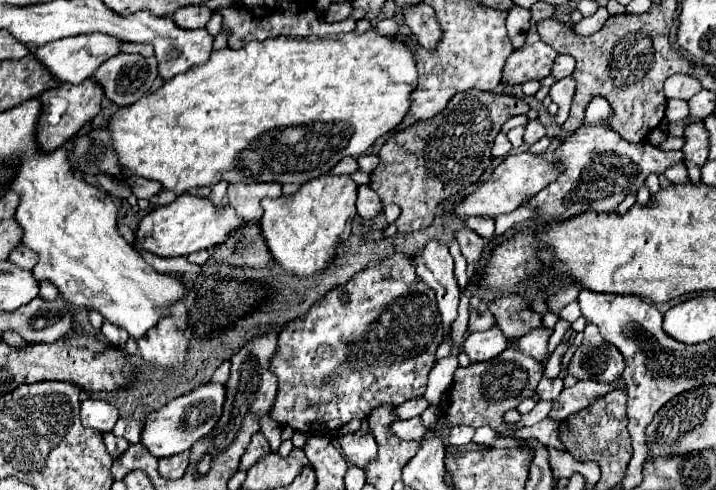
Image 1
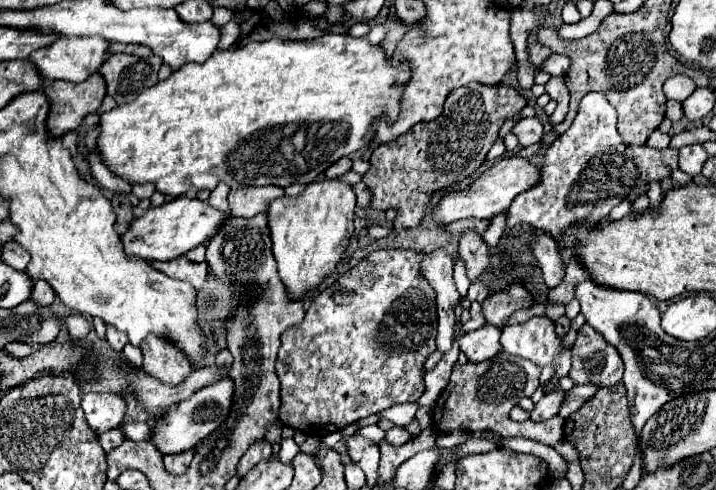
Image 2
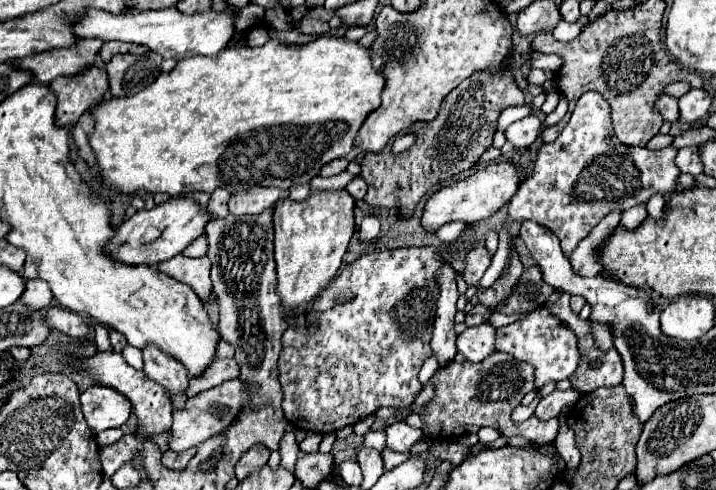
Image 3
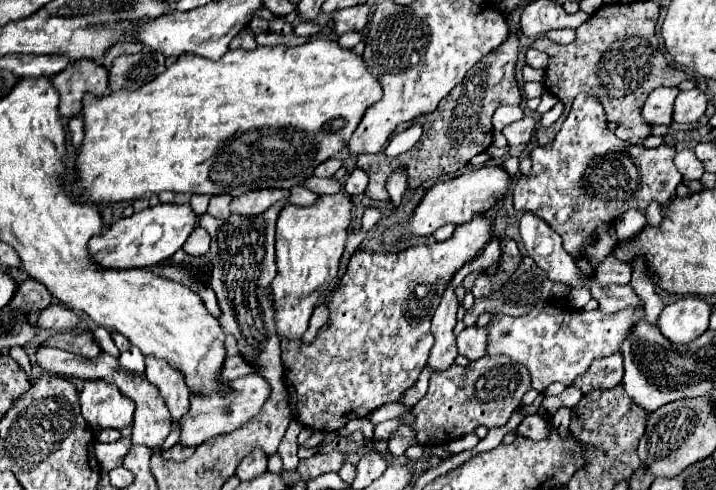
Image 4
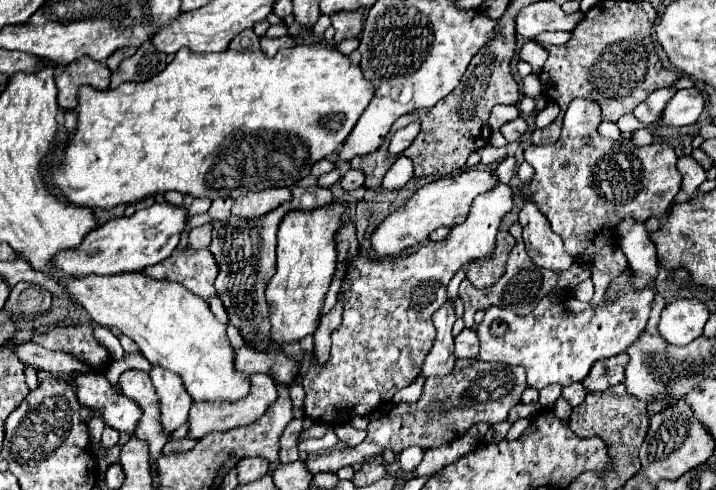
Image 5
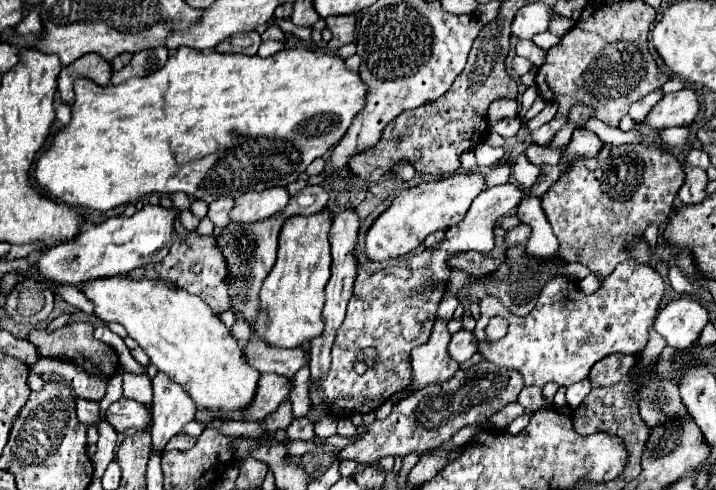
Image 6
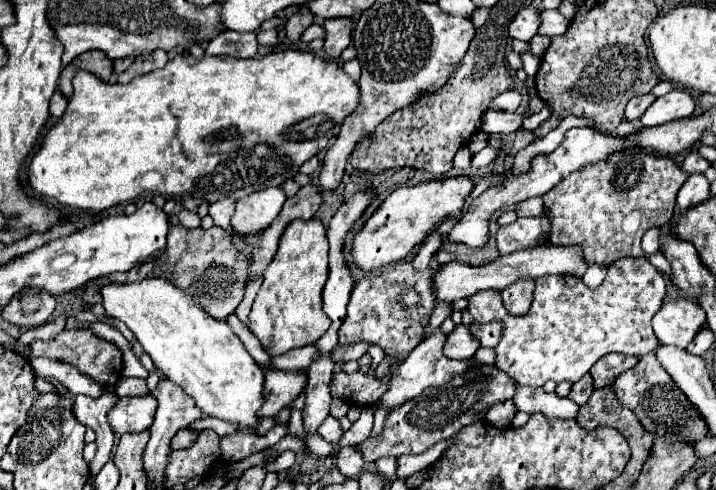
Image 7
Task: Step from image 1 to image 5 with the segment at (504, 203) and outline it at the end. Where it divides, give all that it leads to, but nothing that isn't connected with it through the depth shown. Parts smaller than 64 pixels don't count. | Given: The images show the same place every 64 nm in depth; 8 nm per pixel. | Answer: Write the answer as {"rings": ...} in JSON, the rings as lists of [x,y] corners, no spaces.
{"rings":[[[472,170],[472,172],[464,172],[458,174],[454,178],[442,178],[436,180],[432,184],[422,186],[406,204],[406,208],[394,212],[392,216],[388,216],[378,230],[372,234],[372,248],[378,256],[396,256],[406,248],[418,246],[422,242],[426,242],[426,238],[430,236],[430,232],[434,232],[440,226],[456,226],[462,224],[468,218],[470,206],[474,202],[476,196],[490,192],[492,188],[498,186],[498,176],[490,170]]]}

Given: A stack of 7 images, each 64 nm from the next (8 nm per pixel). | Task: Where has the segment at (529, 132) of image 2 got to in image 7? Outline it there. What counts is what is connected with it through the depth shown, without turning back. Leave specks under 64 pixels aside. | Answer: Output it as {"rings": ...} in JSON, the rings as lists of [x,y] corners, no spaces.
{"rings":[[[488,110],[484,114],[482,130],[486,134],[510,134],[510,132],[516,132],[520,126],[522,126],[522,116],[520,114]]]}

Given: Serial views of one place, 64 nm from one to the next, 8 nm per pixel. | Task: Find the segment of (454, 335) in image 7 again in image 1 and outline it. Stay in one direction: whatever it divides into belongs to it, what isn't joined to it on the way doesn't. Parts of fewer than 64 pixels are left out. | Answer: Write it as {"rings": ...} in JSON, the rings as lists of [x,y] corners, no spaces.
{"rings":[[[490,328],[486,332],[472,332],[464,340],[464,352],[470,362],[486,362],[498,356],[508,348],[508,338],[500,332],[500,328]]]}

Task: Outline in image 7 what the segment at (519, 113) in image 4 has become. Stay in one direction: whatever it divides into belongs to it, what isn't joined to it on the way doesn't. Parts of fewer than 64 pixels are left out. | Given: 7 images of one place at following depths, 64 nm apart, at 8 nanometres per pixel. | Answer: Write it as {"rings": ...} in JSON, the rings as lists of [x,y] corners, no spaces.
{"rings":[[[516,90],[506,91],[498,95],[489,105],[496,112],[514,113],[521,102],[521,95]]]}

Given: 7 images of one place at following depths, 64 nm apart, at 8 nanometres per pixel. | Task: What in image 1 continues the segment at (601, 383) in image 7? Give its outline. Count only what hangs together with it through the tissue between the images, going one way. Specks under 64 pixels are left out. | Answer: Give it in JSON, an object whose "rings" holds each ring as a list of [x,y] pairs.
{"rings":[[[588,324],[584,330],[582,346],[574,352],[568,374],[578,380],[596,380],[612,382],[624,372],[624,356],[610,342],[600,336],[600,330],[594,324]]]}

